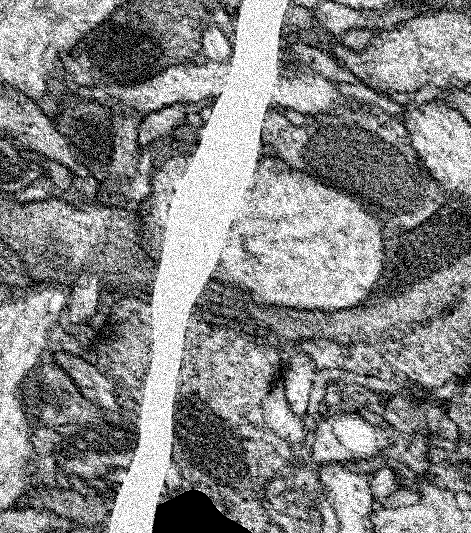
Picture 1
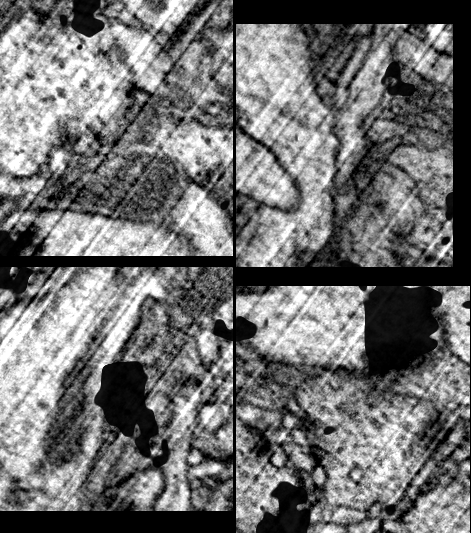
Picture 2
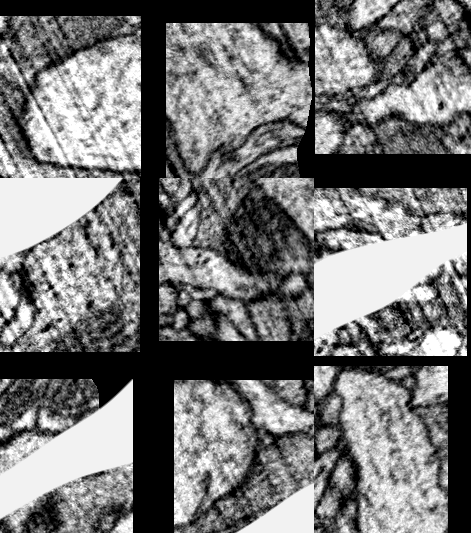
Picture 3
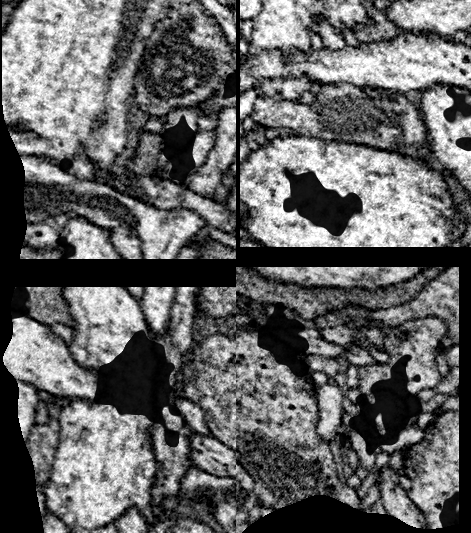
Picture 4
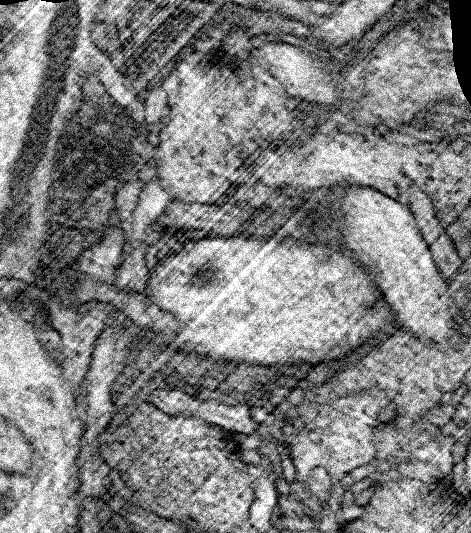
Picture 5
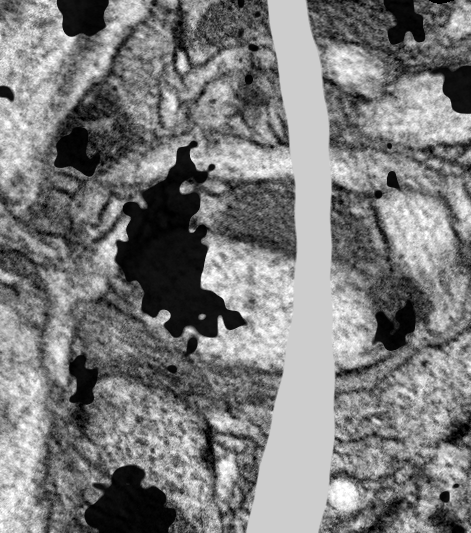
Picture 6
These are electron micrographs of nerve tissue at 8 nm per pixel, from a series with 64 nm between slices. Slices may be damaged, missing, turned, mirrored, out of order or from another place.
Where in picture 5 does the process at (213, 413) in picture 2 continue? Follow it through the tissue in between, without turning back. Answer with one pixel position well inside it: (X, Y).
(151, 204)

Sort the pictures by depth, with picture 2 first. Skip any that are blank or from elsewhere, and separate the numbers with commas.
2, 5, 4, 6, 3, 1

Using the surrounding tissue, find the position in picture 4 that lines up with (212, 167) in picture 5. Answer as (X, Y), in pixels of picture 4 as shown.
(303, 65)

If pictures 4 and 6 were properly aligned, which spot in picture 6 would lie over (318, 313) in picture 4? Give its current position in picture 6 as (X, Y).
(229, 387)

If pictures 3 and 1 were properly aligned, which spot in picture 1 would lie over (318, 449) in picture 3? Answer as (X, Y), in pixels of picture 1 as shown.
(87, 354)

